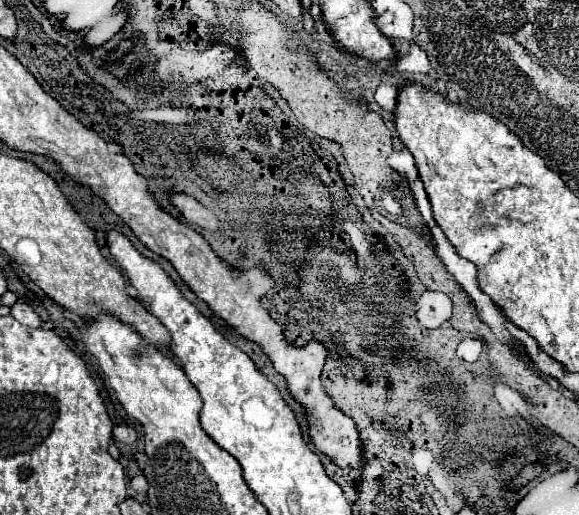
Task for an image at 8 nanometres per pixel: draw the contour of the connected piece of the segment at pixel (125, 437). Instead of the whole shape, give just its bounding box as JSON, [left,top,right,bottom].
[114,425,138,443]

